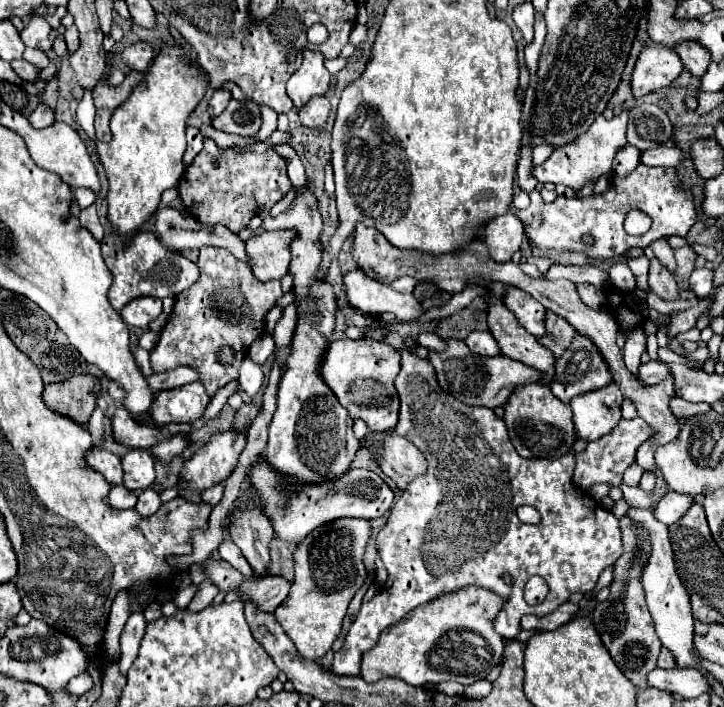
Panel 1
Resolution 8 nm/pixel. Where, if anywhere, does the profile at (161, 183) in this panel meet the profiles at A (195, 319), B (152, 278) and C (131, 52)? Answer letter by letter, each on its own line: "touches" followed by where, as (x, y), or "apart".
A: apart
B: touches (122, 236)
C: touches (153, 60)

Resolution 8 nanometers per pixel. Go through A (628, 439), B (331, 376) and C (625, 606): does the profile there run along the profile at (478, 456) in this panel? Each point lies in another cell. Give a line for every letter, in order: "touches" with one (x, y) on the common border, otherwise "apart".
A: touches (572, 475)
B: touches (396, 389)
C: touches (621, 541)

